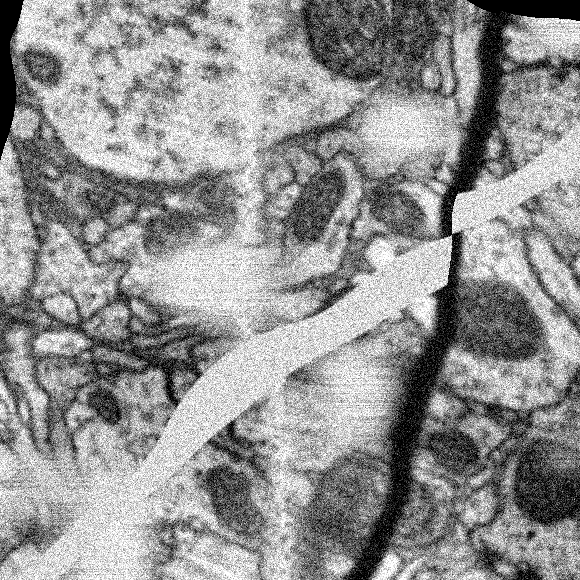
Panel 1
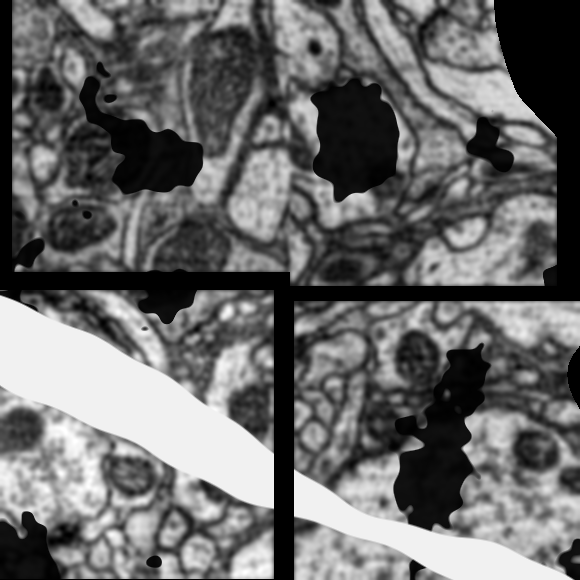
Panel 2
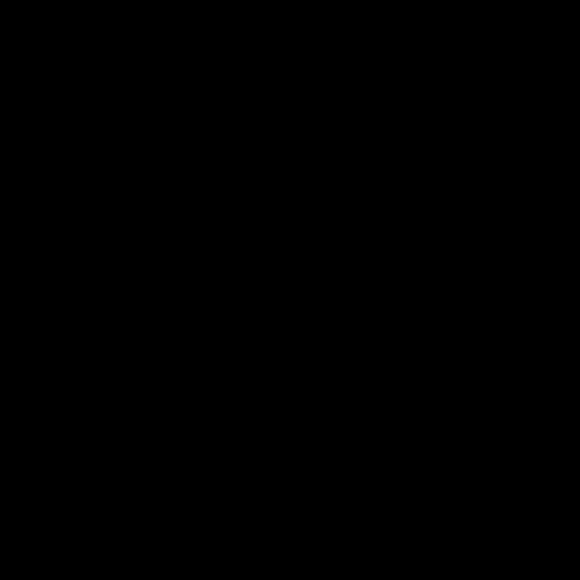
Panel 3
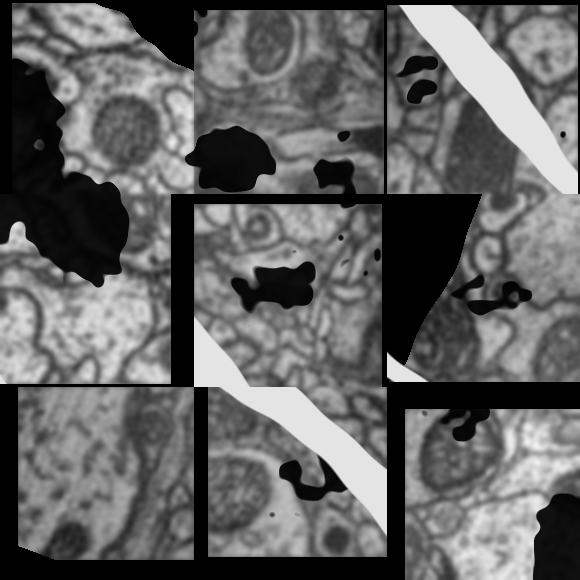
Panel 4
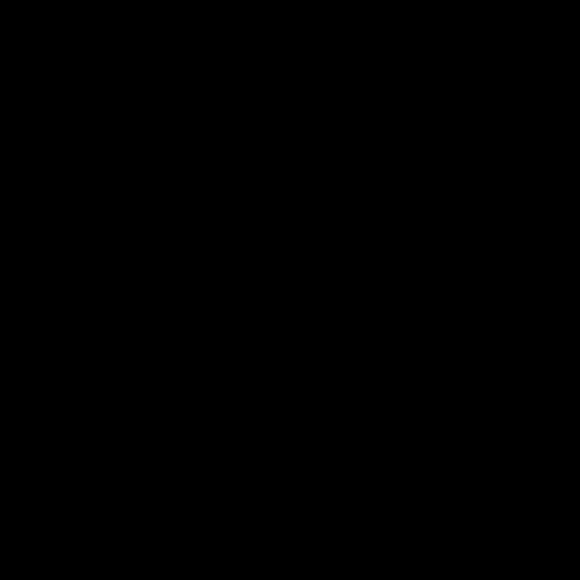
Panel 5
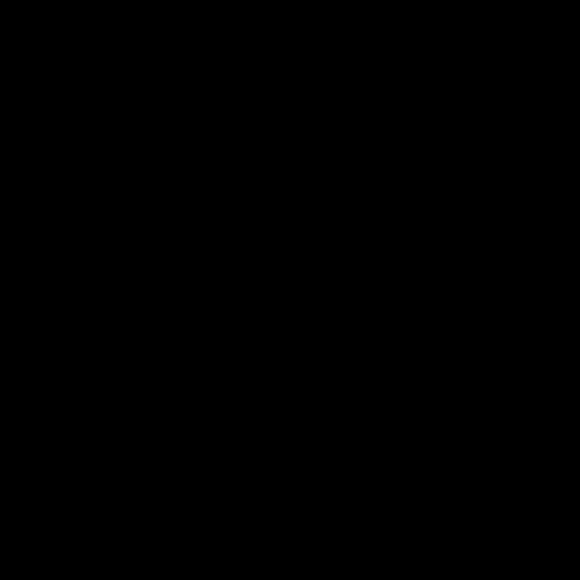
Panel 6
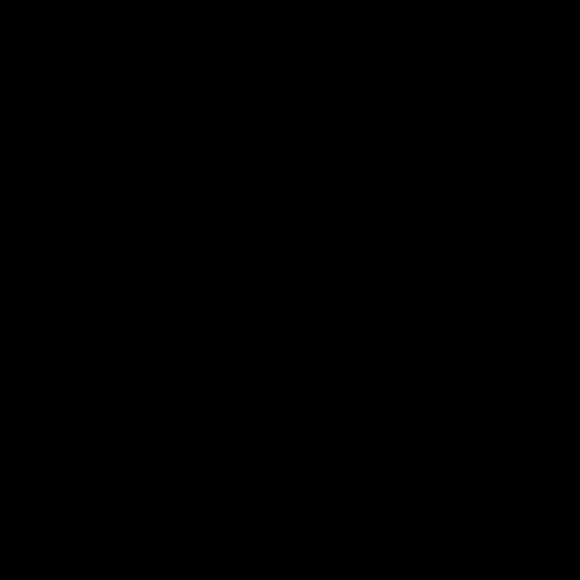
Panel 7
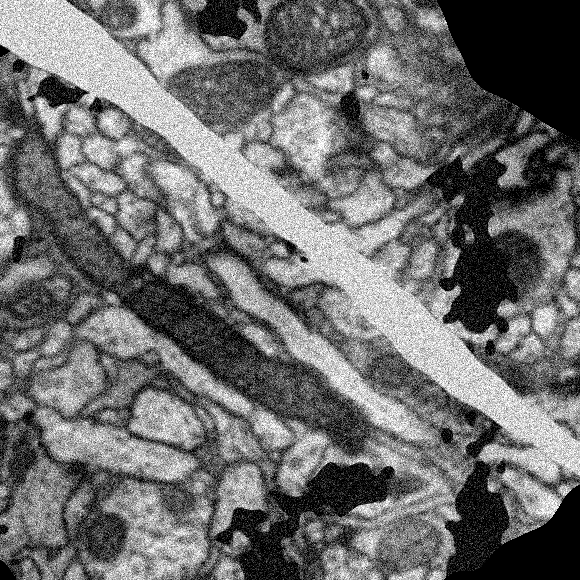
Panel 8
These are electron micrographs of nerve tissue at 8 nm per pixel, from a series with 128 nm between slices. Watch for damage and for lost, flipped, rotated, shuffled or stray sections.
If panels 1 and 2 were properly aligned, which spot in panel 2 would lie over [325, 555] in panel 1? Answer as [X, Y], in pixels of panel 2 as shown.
[226, 64]

